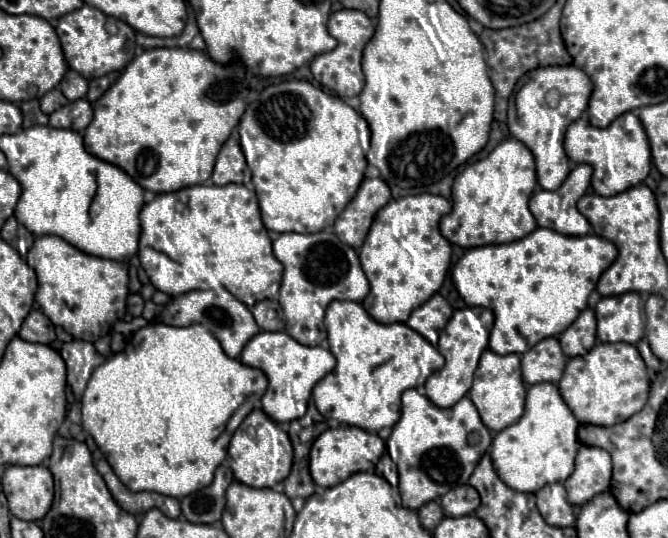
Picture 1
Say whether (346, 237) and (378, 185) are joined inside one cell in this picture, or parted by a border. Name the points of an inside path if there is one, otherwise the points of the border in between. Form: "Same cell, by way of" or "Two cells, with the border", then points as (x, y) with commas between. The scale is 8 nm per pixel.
Same cell, by way of (356, 238), (366, 213), (363, 198)

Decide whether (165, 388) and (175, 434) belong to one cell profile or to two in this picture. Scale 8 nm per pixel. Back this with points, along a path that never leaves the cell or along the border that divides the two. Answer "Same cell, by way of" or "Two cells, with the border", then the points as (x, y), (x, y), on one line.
Same cell, by way of (176, 409)

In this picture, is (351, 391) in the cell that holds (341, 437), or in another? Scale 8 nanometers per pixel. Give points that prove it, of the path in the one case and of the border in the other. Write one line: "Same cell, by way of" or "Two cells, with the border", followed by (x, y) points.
Two cells, with the border (337, 425), (343, 424), (353, 427), (359, 427), (359, 429), (364, 429), (365, 431), (370, 431), (371, 433), (378, 433)

